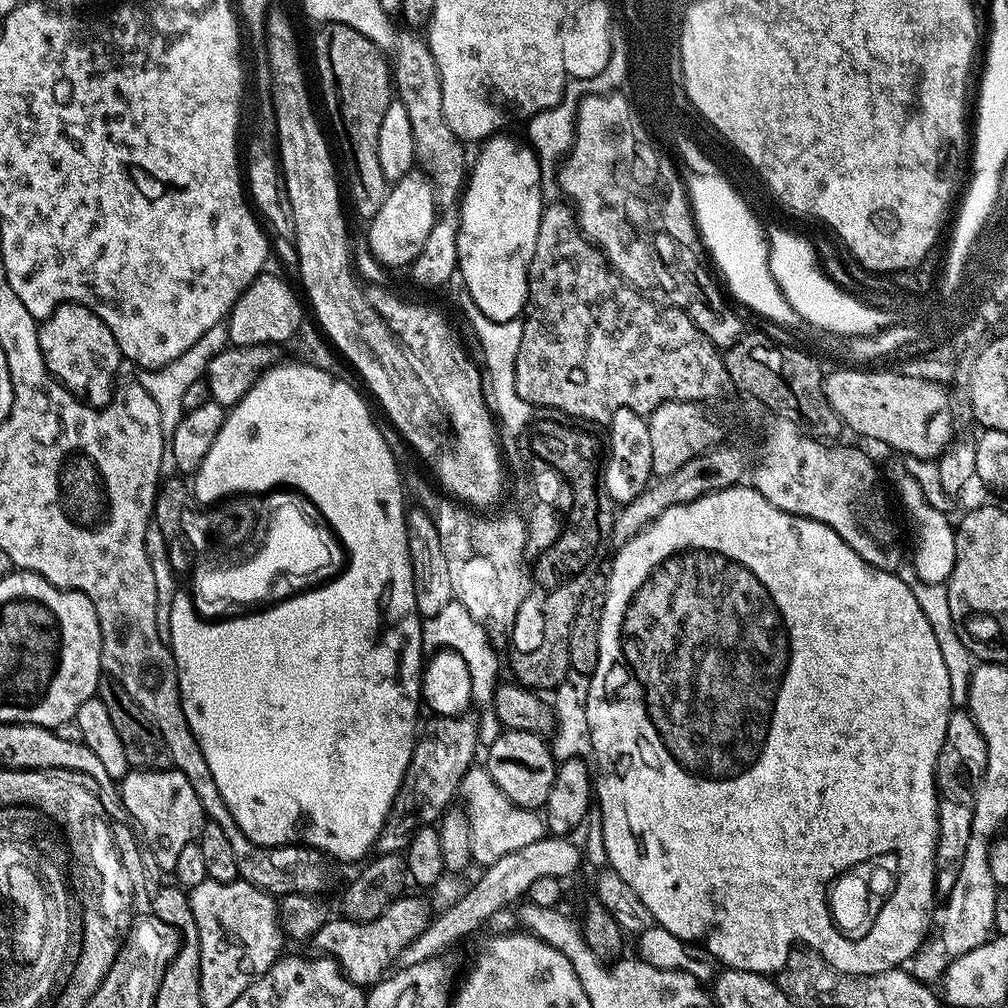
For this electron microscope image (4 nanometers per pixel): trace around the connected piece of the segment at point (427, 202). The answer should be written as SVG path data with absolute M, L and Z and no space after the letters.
M419 170L406 173L389 187L378 214L367 221L368 248L373 258L388 268L407 269L419 258L422 246L426 246L426 238L436 225L437 215L436 189L432 181Z

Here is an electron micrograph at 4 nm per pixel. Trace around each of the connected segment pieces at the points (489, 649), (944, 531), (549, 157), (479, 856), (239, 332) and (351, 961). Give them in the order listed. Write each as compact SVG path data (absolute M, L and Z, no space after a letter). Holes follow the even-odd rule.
M455 600L442 610L442 614L425 617L421 621L420 633L422 634L425 655L432 655L432 653L444 648L453 649L462 654L466 666L469 667L473 703L482 707L480 712L477 711L476 714L479 726L479 742L481 747L484 748L492 745L504 729L498 722L497 711L492 707L494 694L500 683L500 677L498 677L500 662L491 644L493 641L490 639L489 633L485 631L481 624L470 617L470 612L464 606Z
M902 466L890 469L889 472L886 472L886 476L887 479L888 476L892 479L892 484L896 487L897 494L900 495L900 504L904 507L905 514L912 519L912 532L916 535L916 549L910 552L910 567L912 571L915 572L917 579L922 583L947 585L950 574L954 570L954 558L956 557L956 529L953 521L948 521L948 518L950 518L949 513L930 506L930 502L926 502L926 496L921 492L921 487L910 478L908 472Z
M604 68L596 76L588 79L570 78L567 86L564 88L564 94L558 104L550 110L540 111L538 114L529 117L526 122L528 137L527 141L532 150L536 153L540 162L540 185L542 186L542 198L544 204L557 204L561 199L558 168L564 156L575 140L576 133L576 114L577 106L586 96L605 95L609 92L615 92L621 87L620 73L621 70L607 72Z
M487 767L469 768L460 783L458 796L461 801L464 799L462 811L470 826L472 859L477 865L487 866L498 862L498 858L514 854L514 850L522 850L522 846L530 846L530 842L538 842L546 835L543 815L539 811L510 802L510 798L498 790L494 778L490 778Z
M268 275L257 276L255 282L241 294L238 302L228 313L226 327L229 345L238 348L259 344L283 345L284 340L290 339L291 336L293 339L299 333L301 325L305 323L306 308L297 289L295 287L292 289L280 276ZM295 291L298 297L296 297Z
M404 894L372 921L329 918L322 930L312 936L310 944L311 947L316 947L313 949L317 953L332 957L347 980L361 986L371 986L384 979L393 967L391 964L395 965L406 946L410 946L410 942L414 942L414 938L418 938L418 934L426 930L433 915L433 909L428 909L426 901Z

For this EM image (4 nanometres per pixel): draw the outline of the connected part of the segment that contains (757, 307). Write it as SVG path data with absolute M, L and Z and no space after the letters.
M713 176L692 177L691 180L687 181L686 191L690 197L690 207L692 209L695 227L700 227L701 237L699 236L699 239L702 241L702 244L702 239L704 239L705 245L703 244L703 247L706 249L706 252L706 247L708 247L708 252L710 255L712 255L713 262L716 263L718 267L720 267L720 272L722 275L724 275L725 281L723 280L723 283L726 285L726 288L726 283L728 283L729 289L727 288L727 291L729 293L731 293L730 291L732 291L733 294L736 295L737 298L740 299L741 302L749 308L750 311L757 312L758 315L765 316L766 319L773 320L773 322L776 324L781 324L781 326L787 326L791 322L791 320L794 319L794 317L792 316L792 307L790 306L790 302L786 302L786 298L782 294L782 290L780 289L780 287L778 287L778 285L776 285L776 283L774 282L774 278L770 274L770 266L768 265L768 241L766 239L766 232L763 227L760 229L760 224L758 221L756 221L755 214L751 212L751 210L753 209L750 207L749 202L744 199L744 197L740 194L739 191L732 190L731 188L726 188L725 183L721 183L720 180L715 179Z

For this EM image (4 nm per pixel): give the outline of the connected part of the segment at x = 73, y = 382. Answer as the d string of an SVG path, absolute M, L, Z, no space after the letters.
M60 304L39 325L36 341L40 344L46 366L64 388L92 408L104 408L114 398L114 380L122 357L120 347L110 334L110 326L81 304Z

